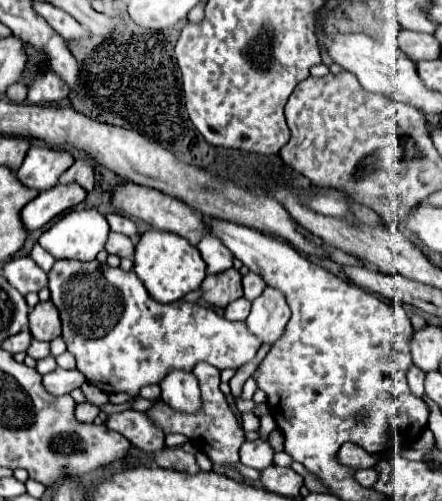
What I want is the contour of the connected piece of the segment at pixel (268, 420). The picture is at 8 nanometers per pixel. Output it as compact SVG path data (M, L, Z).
M267 414L260 418L261 439L268 441L269 434L277 428L276 422L272 414Z

